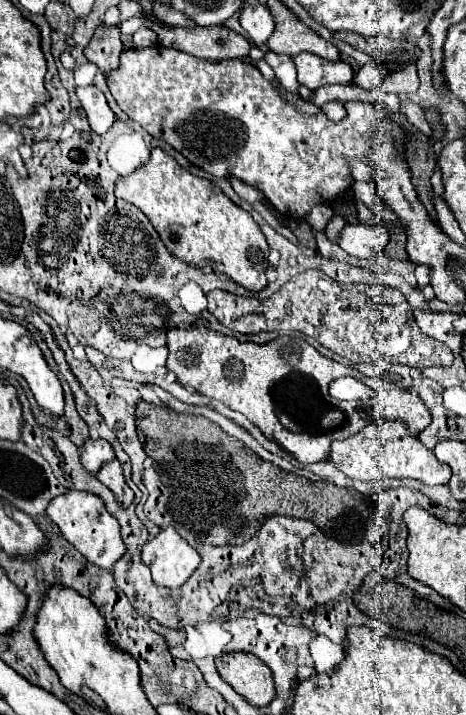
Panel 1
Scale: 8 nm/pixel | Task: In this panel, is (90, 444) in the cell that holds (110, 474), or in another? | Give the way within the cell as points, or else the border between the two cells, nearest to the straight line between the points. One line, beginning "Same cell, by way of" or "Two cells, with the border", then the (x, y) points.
Two cells, with the border (96, 474), (97, 471), (100, 471), (100, 468), (104, 466), (105, 463), (111, 462), (114, 458), (116, 458)

